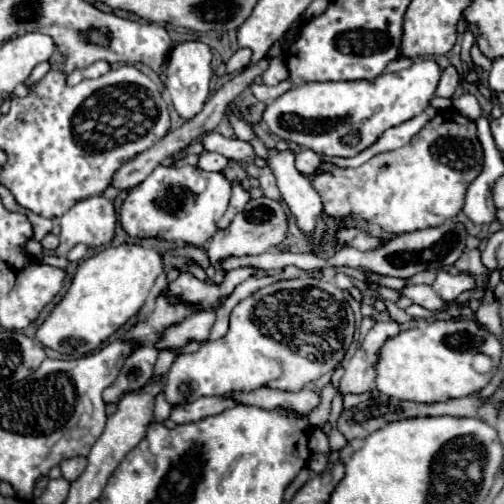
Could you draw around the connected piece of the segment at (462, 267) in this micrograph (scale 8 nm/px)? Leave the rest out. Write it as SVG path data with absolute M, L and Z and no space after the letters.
M479 249L471 250L467 253L463 253L454 266L459 269L460 272L466 272L472 276L482 276L488 274L488 270L481 262L481 252Z

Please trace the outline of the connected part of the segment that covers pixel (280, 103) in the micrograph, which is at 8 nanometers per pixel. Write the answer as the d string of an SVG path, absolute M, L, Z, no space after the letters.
M416 59L408 69L356 83L326 81L302 83L266 105L264 121L274 135L326 157L354 157L378 141L378 137L416 115L434 97L442 69L432 59Z

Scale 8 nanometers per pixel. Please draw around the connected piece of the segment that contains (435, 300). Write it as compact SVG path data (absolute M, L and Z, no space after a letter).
M406 285L400 293L406 295L408 299L412 299L416 305L422 305L430 311L438 311L444 305L444 301L428 285Z

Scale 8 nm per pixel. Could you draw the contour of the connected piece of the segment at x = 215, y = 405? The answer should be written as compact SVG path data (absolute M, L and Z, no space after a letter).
M200 397L192 403L184 403L184 405L176 405L172 407L172 413L170 413L170 419L174 423L192 423L192 421L198 421L202 417L208 417L208 415L216 415L224 409L230 409L234 407L236 403L232 399L220 399L220 397Z

